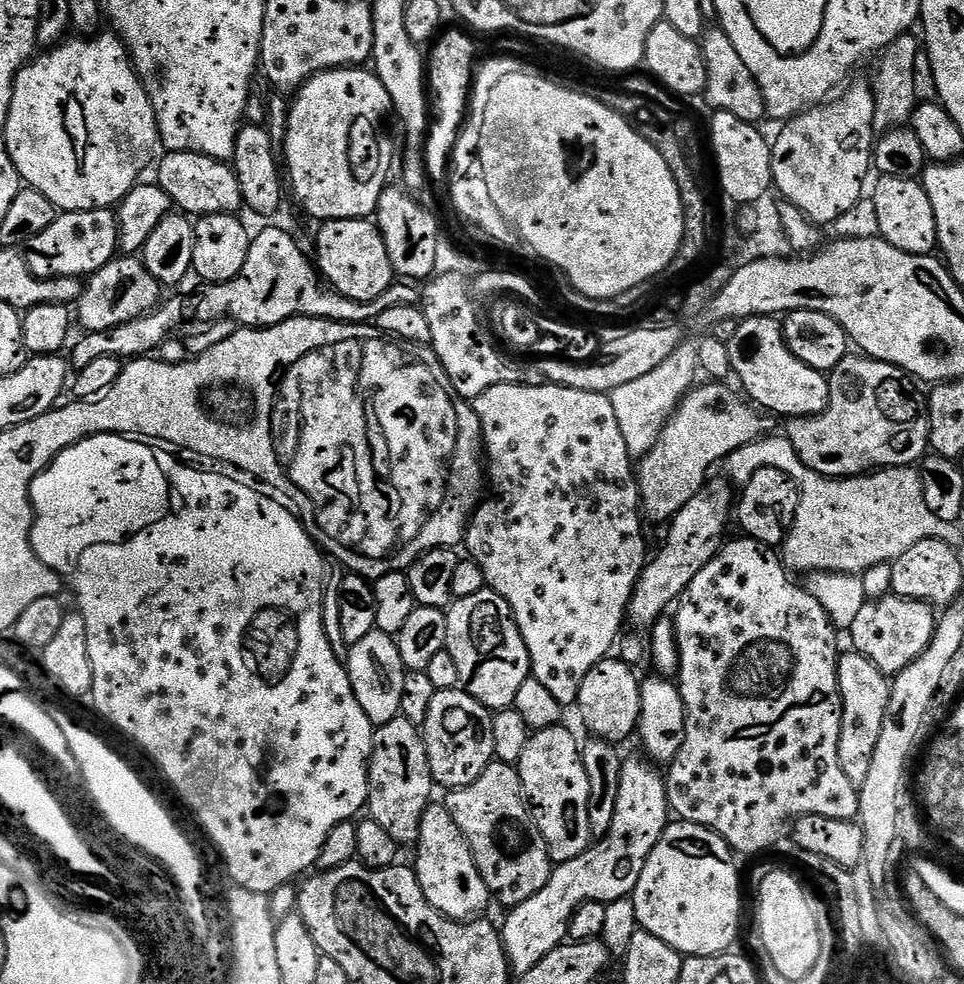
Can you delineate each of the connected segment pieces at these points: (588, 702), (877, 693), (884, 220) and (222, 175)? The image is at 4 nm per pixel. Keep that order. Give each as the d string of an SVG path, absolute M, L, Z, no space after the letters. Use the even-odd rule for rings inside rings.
M605 658L600 660L586 674L576 699L580 716L589 728L593 737L621 742L628 735L637 731L640 722L640 687L641 677L636 677L637 669L631 664L624 663L619 658Z
M855 650L839 657L838 686L842 698L842 730L838 742L838 763L842 766L846 778L859 790L870 775L870 762L874 762L874 746L878 746L878 737L882 734L882 722L886 722L886 710L890 702L889 677L870 658Z
M880 176L876 189L871 189L871 211L878 214L878 230L880 239L890 242L890 246L898 246L898 250L906 250L906 254L931 256L937 251L936 219L934 206L930 206L930 198L926 194L920 180L910 178L890 178Z
M165 151L163 155L159 157L160 169L157 170L155 179L160 188L166 190L173 205L181 213L192 218L199 218L210 214L223 212L236 214L241 211L244 198L238 186L236 169L231 163L215 160L201 152Z

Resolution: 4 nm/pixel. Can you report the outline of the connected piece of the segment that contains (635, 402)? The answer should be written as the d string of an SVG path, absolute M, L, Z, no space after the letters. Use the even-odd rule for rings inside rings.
M682 342L662 362L662 366L650 370L650 374L642 374L642 378L634 378L634 382L626 382L626 386L618 386L610 394L614 406L614 418L618 418L618 427L622 429L622 438L626 438L629 454L634 458L643 458L658 442L669 416L680 407L680 401L688 395L697 383L696 376L700 372L698 350L696 344Z

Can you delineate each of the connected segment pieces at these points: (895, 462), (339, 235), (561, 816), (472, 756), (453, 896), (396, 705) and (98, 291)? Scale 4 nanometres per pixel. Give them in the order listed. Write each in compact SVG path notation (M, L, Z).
M849 354L828 376L829 405L819 416L789 419L786 439L794 446L798 458L811 472L829 478L862 476L886 468L906 468L923 461L929 451L928 401L920 393L917 381L898 366L863 354Z
M361 218L359 220L326 220L319 225L320 233L316 236L316 256L314 252L314 263L323 279L340 295L361 304L362 302L374 302L382 294L386 294L388 287L394 283L394 273L392 271L392 263L390 262L390 254L386 254L386 242L380 233L380 227L376 225L371 219Z
M565 726L547 728L541 732L532 732L526 742L526 750L522 750L522 758L518 765L520 784L524 788L525 797L530 805L532 819L536 821L538 830L544 841L548 843L548 853L553 865L570 862L578 858L578 854L587 852L594 837L590 830L590 782L586 778L586 766L581 745L576 744L576 736Z
M463 687L442 690L434 694L434 702L430 702L430 714L426 714L426 722L422 725L422 735L426 754L430 762L430 774L437 785L444 790L465 788L480 777L482 770L494 760L494 722L493 713L482 702L478 702Z
M443 803L429 804L426 814L422 816L419 848L420 857L414 863L414 871L422 886L422 894L426 894L426 902L451 920L467 922L479 917L488 900L490 904L490 893L462 830L458 830L458 822L454 822Z
M379 630L366 634L362 642L349 647L346 667L354 698L358 698L358 706L366 710L366 718L370 718L373 726L385 724L400 716L402 682L406 669L393 637Z
M124 254L87 277L74 312L78 317L79 327L81 324L85 333L114 330L114 326L134 322L146 313L153 312L161 303L160 292L162 285L154 278L154 274L150 274L143 259Z

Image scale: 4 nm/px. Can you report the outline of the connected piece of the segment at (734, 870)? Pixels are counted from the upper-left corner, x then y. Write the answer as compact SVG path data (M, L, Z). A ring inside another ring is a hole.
M677 819L675 822L669 823L668 827L664 829L658 846L654 846L654 850L650 850L650 858L646 858L646 867L642 869L642 878L638 878L638 886L632 891L630 897L634 902L637 925L643 931L654 934L654 938L662 938L662 942L674 946L674 950L678 950L681 956L685 958L690 956L719 956L727 953L731 949L728 947L735 942L736 935L740 932L740 868L736 865L736 860L738 861L737 853L732 851L731 846L718 833L692 824L689 820Z

